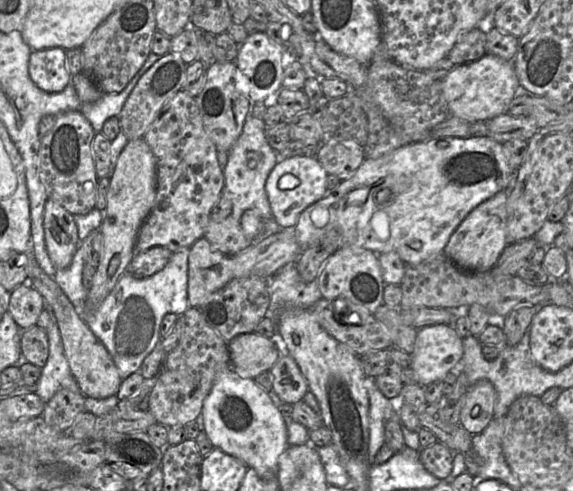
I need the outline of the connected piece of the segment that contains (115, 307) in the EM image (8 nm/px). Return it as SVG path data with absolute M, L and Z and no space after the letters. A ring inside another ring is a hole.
M81 245L71 264L65 269L56 270L55 281L73 304L77 314L106 347L123 380L134 372L139 372L145 357L160 343L163 317L167 313L183 315L191 306L188 299L188 259L189 248L182 247L172 252L162 270L149 277L138 279L126 271L94 312L86 307L88 290L82 284L84 259Z

